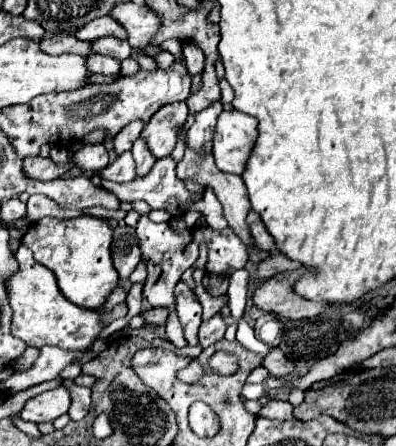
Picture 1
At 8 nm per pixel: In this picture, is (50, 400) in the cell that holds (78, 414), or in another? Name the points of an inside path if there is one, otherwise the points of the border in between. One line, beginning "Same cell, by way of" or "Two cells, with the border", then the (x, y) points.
Two cells, with the border (62, 386), (65, 387), (65, 389), (69, 390), (71, 396), (71, 406), (68, 414)

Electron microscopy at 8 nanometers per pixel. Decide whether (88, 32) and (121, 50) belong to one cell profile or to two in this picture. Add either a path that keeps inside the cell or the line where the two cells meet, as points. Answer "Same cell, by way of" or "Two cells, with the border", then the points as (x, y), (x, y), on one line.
Two cells, with the border (90, 42), (92, 40), (105, 38), (108, 36), (116, 37), (117, 39), (127, 40)

